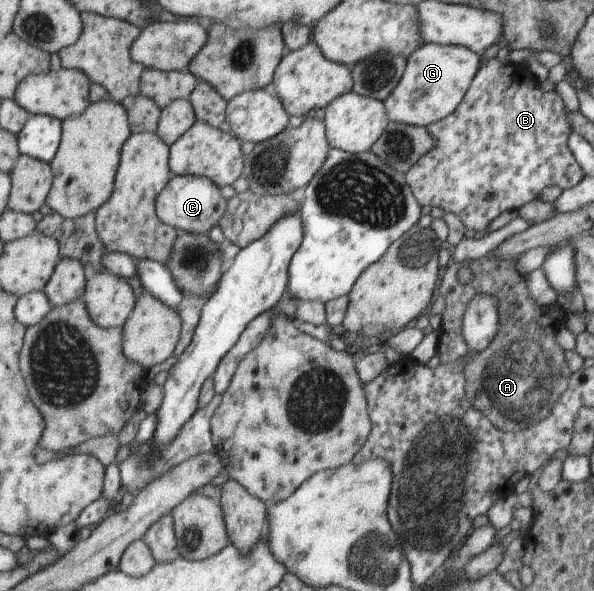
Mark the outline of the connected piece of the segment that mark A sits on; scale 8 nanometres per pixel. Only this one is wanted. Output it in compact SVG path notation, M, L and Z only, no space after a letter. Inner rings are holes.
M492 252L480 259L454 262L443 271L438 294L444 298L446 308L438 334L436 355L440 364L452 365L467 353L462 337L462 317L466 305L477 295L490 295L496 299L498 326L496 335L487 348L464 361L466 399L474 409L494 428L520 431L533 423L538 423L550 415L550 409L557 403L566 389L566 381L572 371L564 363L564 353L554 341L554 325L562 321L548 315L547 308L536 305L528 297L525 275L514 269L516 260L496 259ZM459 269L469 269L473 276L467 284L456 280ZM550 329L550 331L542 331Z

